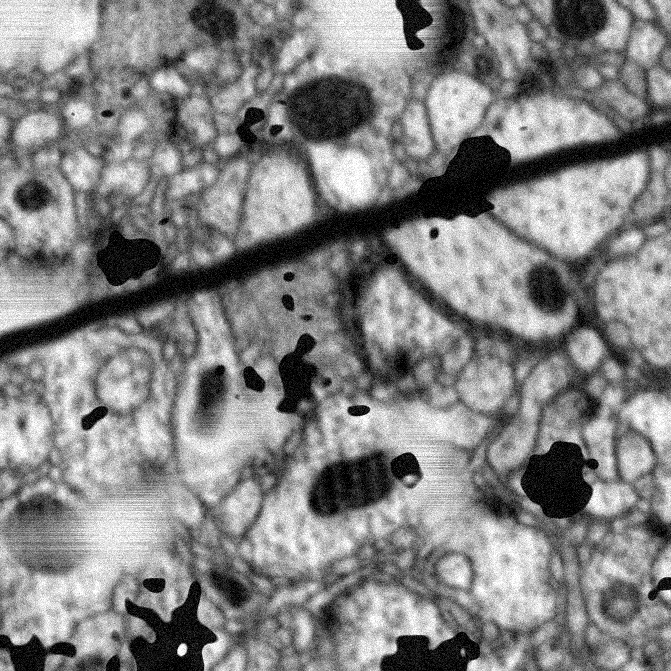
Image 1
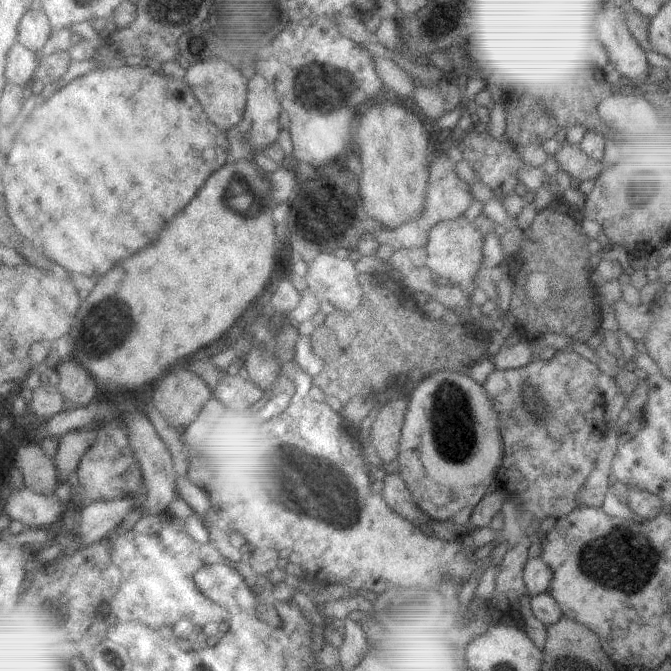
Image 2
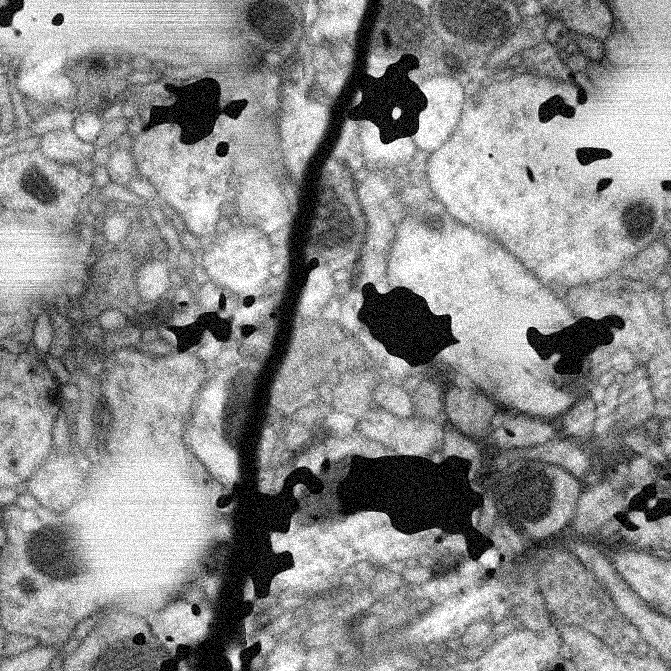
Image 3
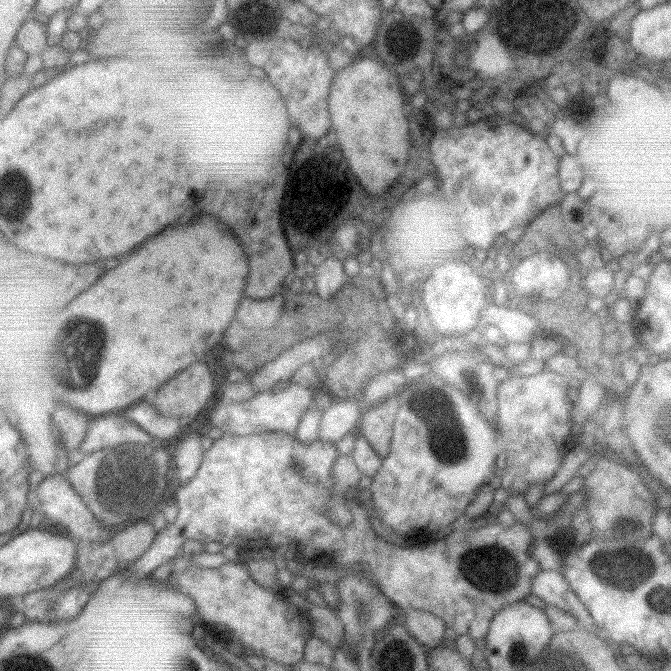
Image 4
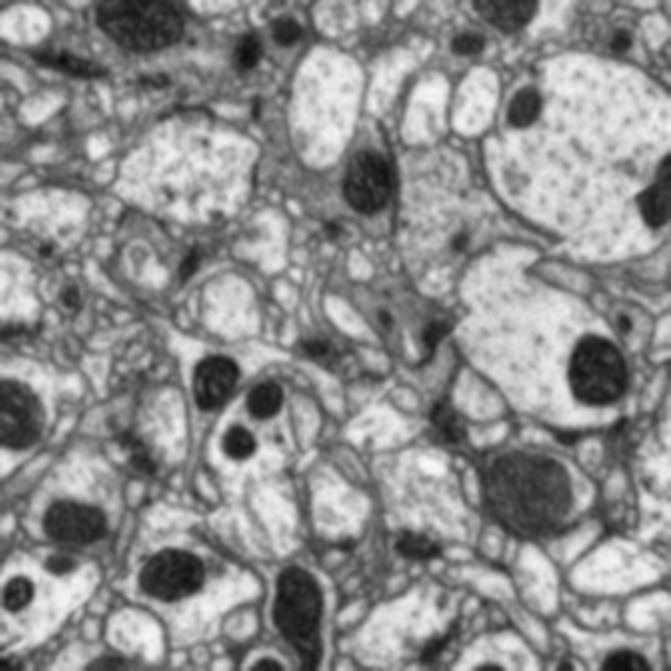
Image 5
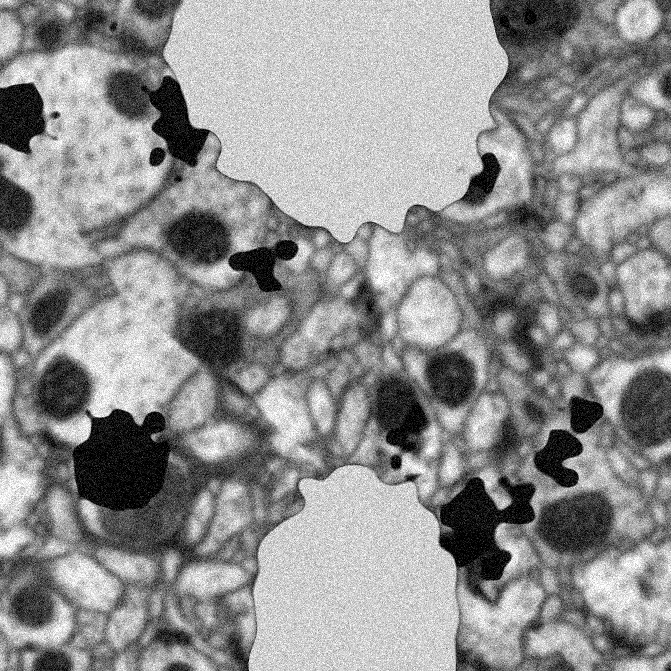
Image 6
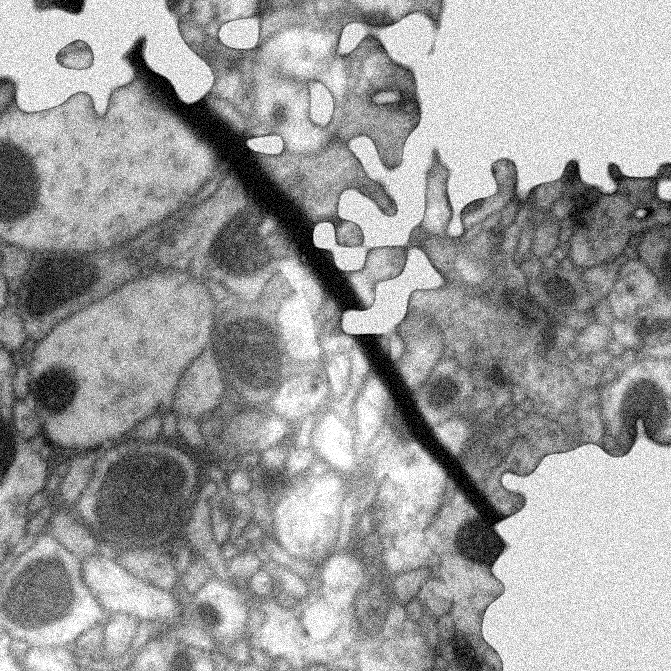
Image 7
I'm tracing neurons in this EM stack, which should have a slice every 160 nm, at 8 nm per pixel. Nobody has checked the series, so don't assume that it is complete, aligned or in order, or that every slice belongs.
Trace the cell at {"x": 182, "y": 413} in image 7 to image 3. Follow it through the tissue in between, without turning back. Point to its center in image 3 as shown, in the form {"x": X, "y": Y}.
{"x": 470, "y": 411}

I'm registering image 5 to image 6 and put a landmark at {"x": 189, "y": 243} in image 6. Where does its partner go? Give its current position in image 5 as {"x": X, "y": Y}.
{"x": 477, "y": 249}

